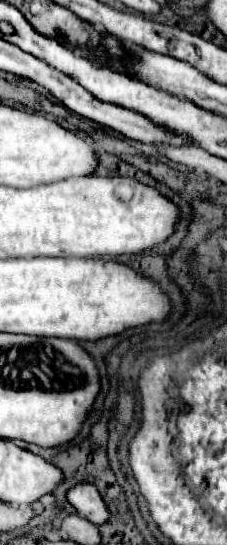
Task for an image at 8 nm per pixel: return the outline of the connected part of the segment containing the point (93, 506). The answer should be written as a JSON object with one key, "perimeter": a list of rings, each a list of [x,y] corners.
{"perimeter":[[[87,482],[75,484],[73,488],[67,490],[65,496],[67,496],[67,502],[77,510],[77,514],[87,518],[89,522],[103,524],[109,518],[109,510],[93,484],[87,484]]]}

